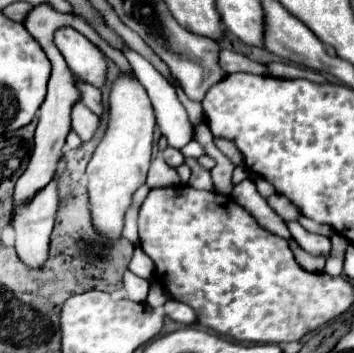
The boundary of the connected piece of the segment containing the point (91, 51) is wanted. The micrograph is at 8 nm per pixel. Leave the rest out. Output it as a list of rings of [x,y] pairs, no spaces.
[[[60,29],[60,33],[56,33],[56,47],[80,81],[86,81],[88,85],[94,85],[98,89],[104,85],[108,69],[106,57],[82,33],[72,29]]]

